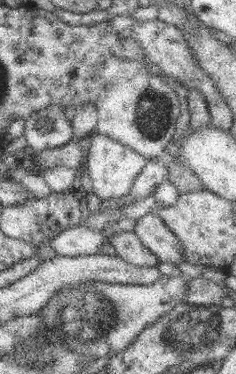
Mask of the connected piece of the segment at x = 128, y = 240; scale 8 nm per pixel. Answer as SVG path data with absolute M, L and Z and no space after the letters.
M117 231L110 239L116 255L123 261L138 266L157 266L158 257L148 248L145 247L134 231Z

